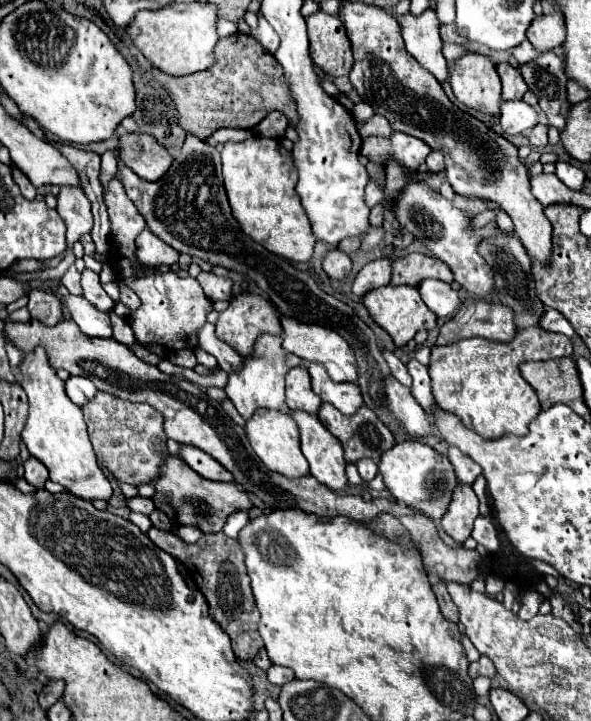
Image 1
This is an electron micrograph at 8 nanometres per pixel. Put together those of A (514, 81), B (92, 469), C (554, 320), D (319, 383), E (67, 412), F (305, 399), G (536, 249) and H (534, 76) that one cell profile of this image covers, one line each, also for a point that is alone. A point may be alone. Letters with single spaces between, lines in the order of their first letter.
A
B E
C
D
F
G
H

